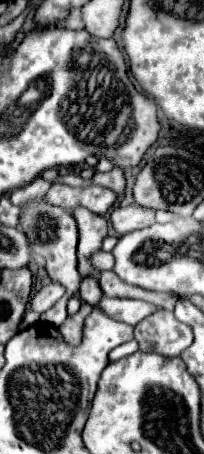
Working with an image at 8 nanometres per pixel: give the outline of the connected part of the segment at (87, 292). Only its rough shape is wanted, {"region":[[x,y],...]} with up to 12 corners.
{"region":[[94,276],[82,278],[80,298],[96,306],[104,294]]}

